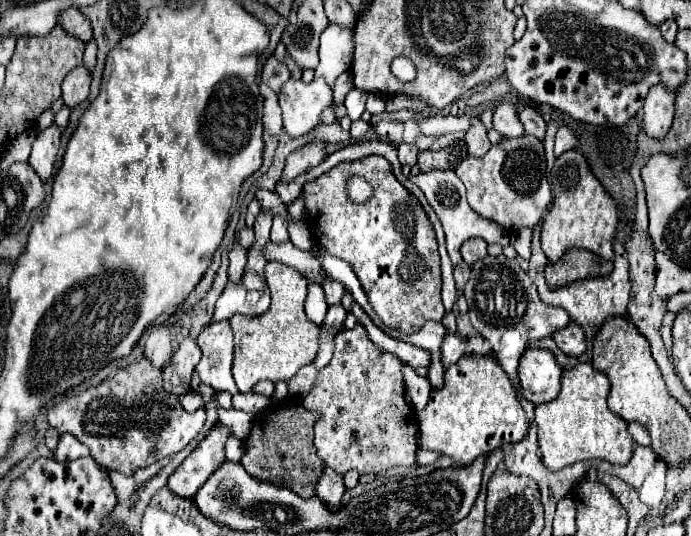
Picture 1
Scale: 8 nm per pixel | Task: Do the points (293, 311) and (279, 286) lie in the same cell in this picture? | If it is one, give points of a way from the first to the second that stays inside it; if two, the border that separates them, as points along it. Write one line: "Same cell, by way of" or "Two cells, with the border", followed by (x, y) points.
Same cell, by way of (286, 298)

